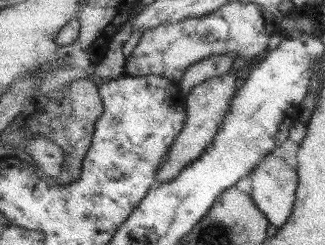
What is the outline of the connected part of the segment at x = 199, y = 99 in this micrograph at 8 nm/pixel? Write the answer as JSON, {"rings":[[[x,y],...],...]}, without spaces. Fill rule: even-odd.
{"rings":[[[231,73],[219,75],[205,79],[203,82],[197,83],[185,96],[186,119],[180,130],[180,134],[176,136],[176,140],[168,149],[168,159],[164,162],[160,170],[156,171],[155,185],[166,183],[183,168],[189,165],[192,160],[196,160],[212,142],[212,138],[216,136],[222,120],[229,108],[229,101],[235,95],[239,81]]]}

